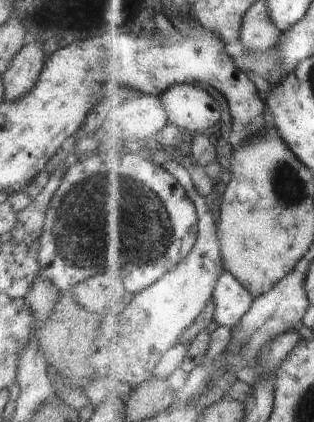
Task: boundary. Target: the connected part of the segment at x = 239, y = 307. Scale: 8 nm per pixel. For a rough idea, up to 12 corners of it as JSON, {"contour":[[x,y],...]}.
{"contour":[[226,271],[214,296],[215,320],[238,329],[256,300]]}

